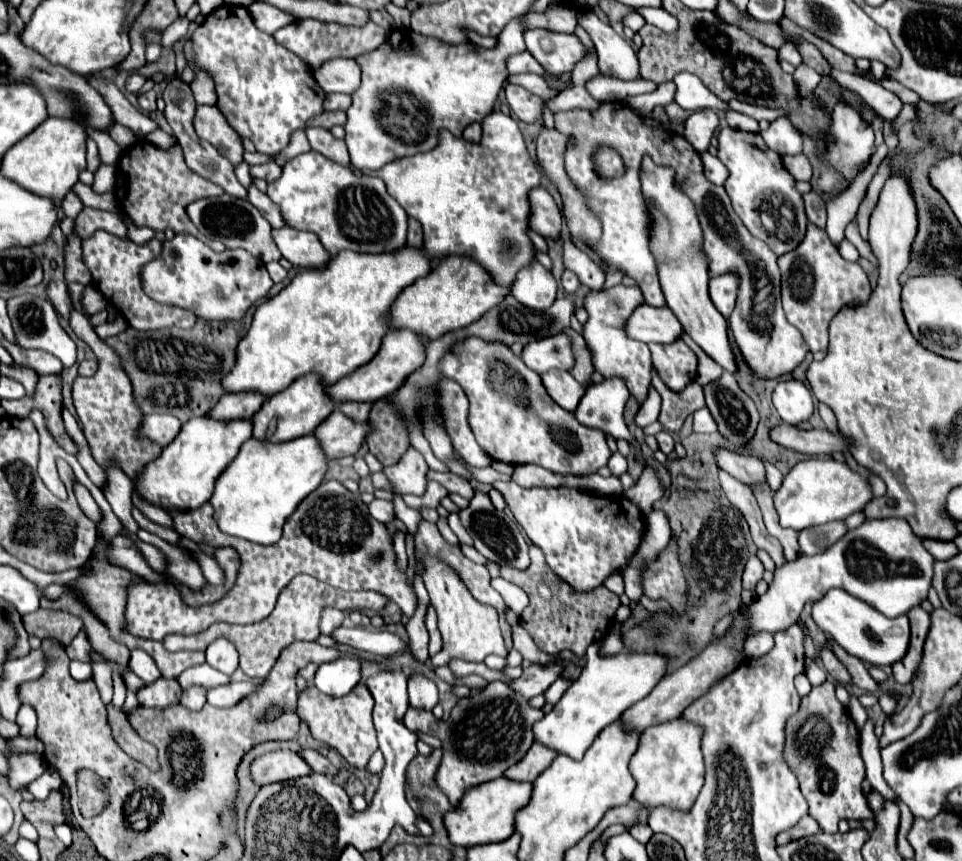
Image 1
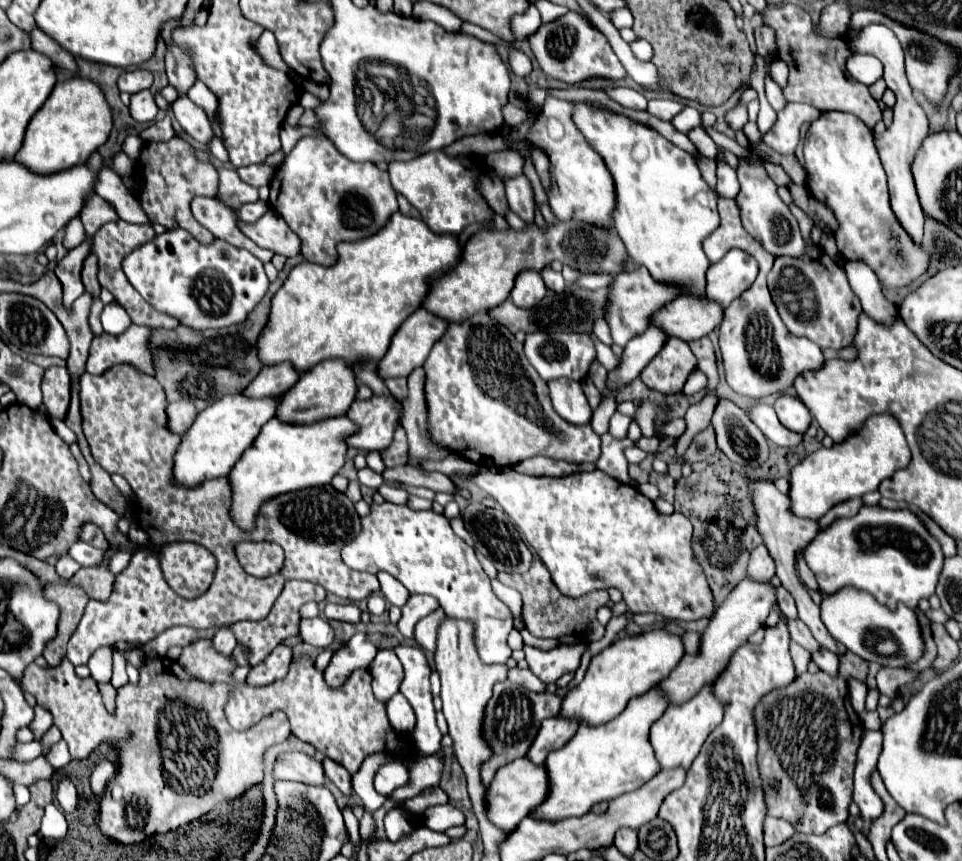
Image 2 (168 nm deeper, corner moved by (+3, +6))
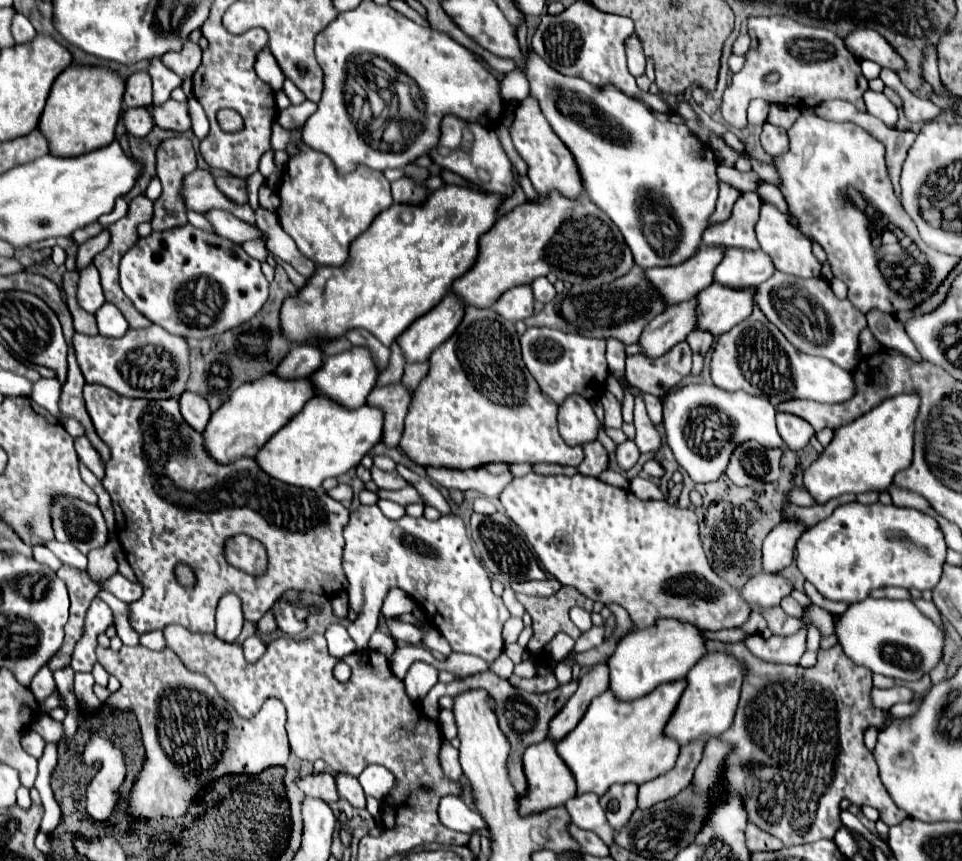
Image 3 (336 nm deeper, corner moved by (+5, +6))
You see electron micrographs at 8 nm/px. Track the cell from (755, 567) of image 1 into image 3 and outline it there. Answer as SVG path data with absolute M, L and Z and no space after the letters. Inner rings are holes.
M778 524L764 540L762 546L762 572L778 574L782 568L792 564L794 546L798 536L804 532L802 524Z

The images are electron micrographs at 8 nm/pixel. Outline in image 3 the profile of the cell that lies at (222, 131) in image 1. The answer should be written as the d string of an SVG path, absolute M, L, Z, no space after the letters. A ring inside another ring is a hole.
M166 100L162 106L152 108L150 112L152 112L154 124L158 124L160 128L168 128L168 130L176 130L176 132L186 132L192 128L186 102Z

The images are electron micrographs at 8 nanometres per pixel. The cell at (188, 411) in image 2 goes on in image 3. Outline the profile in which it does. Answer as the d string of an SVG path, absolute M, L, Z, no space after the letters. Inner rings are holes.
M184 392L178 402L180 402L180 412L188 422L188 426L194 428L196 432L202 432L212 414L206 400L202 400L202 396L194 396L192 392Z

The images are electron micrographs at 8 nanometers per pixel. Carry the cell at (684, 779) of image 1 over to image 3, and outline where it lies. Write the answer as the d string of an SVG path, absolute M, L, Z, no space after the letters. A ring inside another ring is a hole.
M724 652L702 656L686 676L688 686L664 728L666 736L676 740L678 746L686 746L690 742L700 740L702 736L720 736L722 732L726 732L734 718L742 678L744 678L744 666L734 656Z

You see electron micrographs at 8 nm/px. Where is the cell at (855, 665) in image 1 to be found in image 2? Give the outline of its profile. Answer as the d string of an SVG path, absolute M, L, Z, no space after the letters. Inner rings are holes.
M756 482L756 484L750 484L750 494L752 494L752 504L756 508L756 518L758 518L758 530L764 538L764 544L766 548L770 550L774 562L776 562L776 576L782 580L782 586L794 596L796 600L796 606L798 606L798 618L810 628L810 632L814 634L814 638L818 640L820 646L836 652L836 654L844 654L844 644L840 644L838 640L834 640L824 622L820 620L820 606L812 602L806 586L800 582L798 574L796 574L796 568L794 568L794 558L796 558L796 552L800 552L802 548L806 548L810 544L810 540L816 536L818 532L818 520L804 520L804 518L796 518L792 516L792 512L788 512L790 508L790 500L786 494L778 492L776 486L772 482Z

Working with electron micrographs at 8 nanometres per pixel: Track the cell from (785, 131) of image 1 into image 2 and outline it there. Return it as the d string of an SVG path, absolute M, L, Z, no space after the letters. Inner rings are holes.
M788 104L780 114L770 132L764 134L764 142L780 154L794 154L798 146L800 126L806 120L816 120L820 112L808 104Z

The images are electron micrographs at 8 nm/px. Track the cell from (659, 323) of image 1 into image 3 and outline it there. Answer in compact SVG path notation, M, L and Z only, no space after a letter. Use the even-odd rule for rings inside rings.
M710 284L708 288L696 294L696 312L698 312L696 328L712 332L714 336L728 332L746 316L750 316L754 292L756 288L732 290L722 284Z

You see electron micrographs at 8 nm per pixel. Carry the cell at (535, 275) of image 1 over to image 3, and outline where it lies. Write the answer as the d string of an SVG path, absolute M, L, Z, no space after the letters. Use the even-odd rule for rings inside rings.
M516 286L510 288L506 294L500 296L500 300L494 304L494 310L506 318L506 320L524 320L534 314L534 294L532 288L526 286Z

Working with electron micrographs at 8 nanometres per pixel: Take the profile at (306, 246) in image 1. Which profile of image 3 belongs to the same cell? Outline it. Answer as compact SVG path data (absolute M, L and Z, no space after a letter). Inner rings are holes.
M214 210L214 212L206 214L206 216L208 216L210 224L214 224L214 232L218 236L222 236L222 238L234 240L238 244L242 244L246 240L262 240L262 242L266 242L266 234L260 228L256 228L254 224L238 220L230 212Z

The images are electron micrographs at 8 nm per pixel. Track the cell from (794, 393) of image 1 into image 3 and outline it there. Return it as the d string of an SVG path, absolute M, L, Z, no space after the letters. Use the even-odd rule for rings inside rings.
M776 412L776 424L778 424L778 432L784 444L790 450L804 448L810 436L814 434L814 428L806 420L800 420L798 416L792 416L788 412Z

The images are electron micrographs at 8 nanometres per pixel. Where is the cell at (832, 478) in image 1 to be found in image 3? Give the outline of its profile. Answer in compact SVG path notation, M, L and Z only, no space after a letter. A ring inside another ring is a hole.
M900 394L894 398L886 398L868 414L838 428L834 432L832 442L804 472L804 486L812 494L816 504L826 504L830 498L848 492L862 494L870 490L876 492L888 490L894 474L906 470L912 464L916 414L918 414L918 396Z

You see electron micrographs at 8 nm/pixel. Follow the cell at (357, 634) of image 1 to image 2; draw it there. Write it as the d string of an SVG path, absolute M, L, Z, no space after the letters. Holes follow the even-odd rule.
M322 618L300 620L298 636L312 646L330 646L334 642L334 632L332 632L330 624L324 622Z

